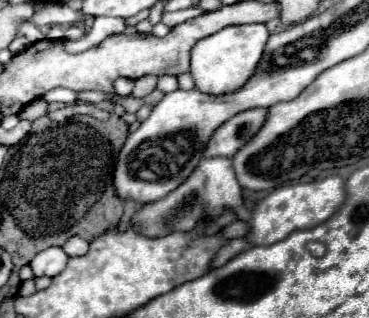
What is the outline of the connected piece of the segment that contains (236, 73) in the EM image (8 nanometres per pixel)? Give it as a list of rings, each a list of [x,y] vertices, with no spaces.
[[[242,24],[242,26],[226,26],[224,30],[198,40],[192,48],[190,74],[196,82],[196,88],[206,94],[228,94],[228,90],[236,90],[236,86],[244,86],[244,82],[256,70],[256,62],[264,52],[268,30],[264,24]]]

